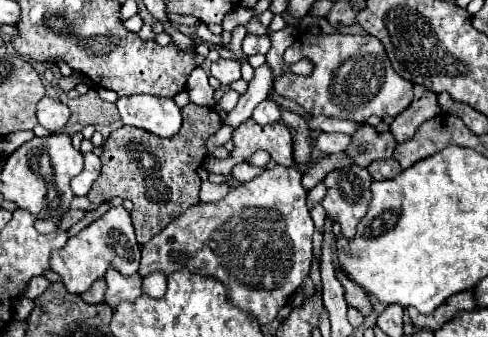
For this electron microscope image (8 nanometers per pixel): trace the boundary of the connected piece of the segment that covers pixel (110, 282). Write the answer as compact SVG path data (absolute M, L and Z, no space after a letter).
M109 269L105 273L105 281L107 281L107 291L105 291L105 303L115 309L121 301L131 301L137 299L141 295L141 275L121 275L115 269Z

